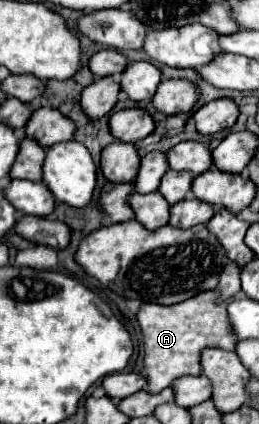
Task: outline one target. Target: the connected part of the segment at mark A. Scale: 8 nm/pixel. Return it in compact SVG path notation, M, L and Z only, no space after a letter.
M205 291L203 295L195 295L195 299L187 299L175 305L153 305L143 303L137 311L137 321L143 333L145 345L145 379L149 393L159 393L169 387L173 379L183 375L199 375L201 373L201 351L205 347L219 349L235 349L235 335L227 323L227 301L217 301L217 291Z

